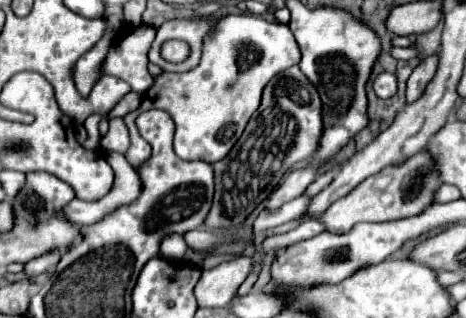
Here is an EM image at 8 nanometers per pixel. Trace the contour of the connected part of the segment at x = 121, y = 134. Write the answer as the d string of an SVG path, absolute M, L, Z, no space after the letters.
M122 118L110 120L110 130L108 130L108 134L102 138L102 150L126 154L128 146L130 146L130 136L128 136L128 130L126 130Z

